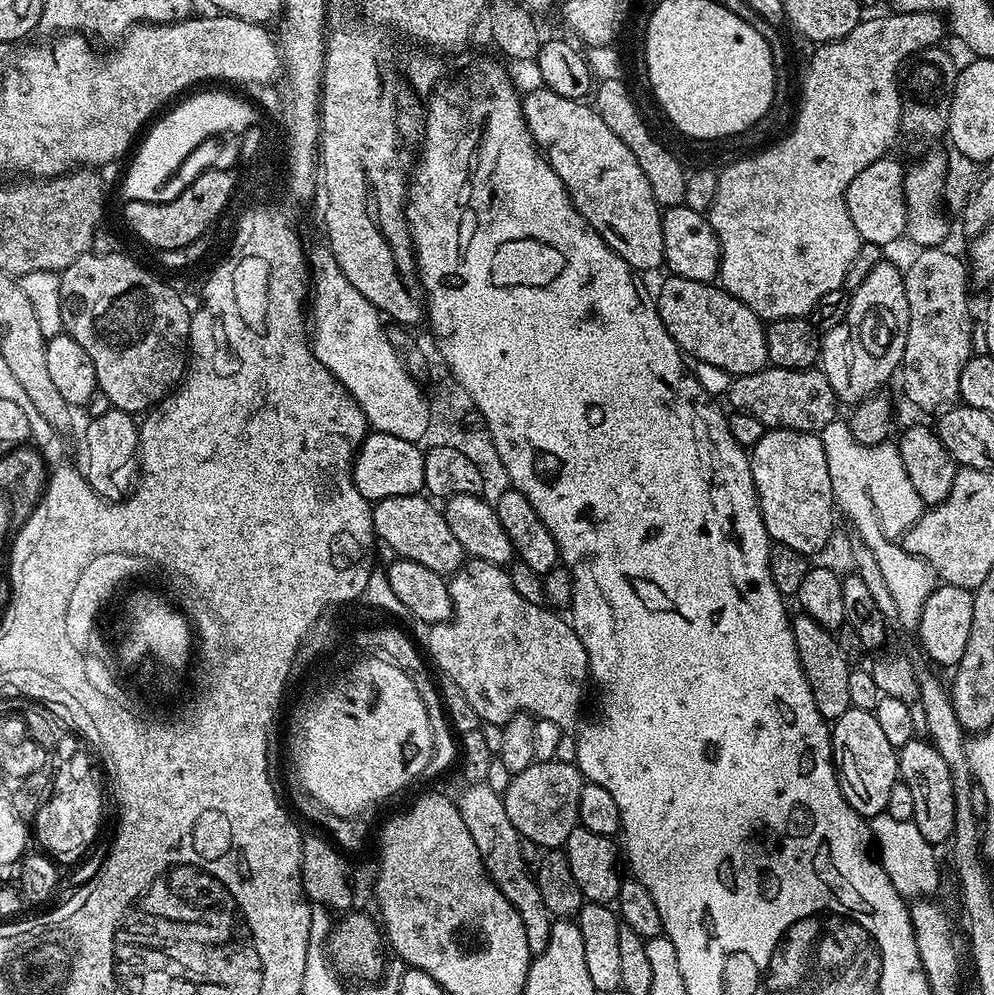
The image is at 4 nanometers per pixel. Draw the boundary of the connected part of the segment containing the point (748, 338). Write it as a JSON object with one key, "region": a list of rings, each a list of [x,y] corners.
{"region":[[[669,275],[668,280],[660,284],[660,293],[655,293],[656,309],[674,342],[685,357],[696,362],[710,362],[710,366],[719,366],[733,378],[746,374],[758,374],[763,368],[769,367],[768,351],[766,350],[766,324],[750,306],[746,306],[738,298],[724,291],[715,283],[694,282],[690,278]]]}

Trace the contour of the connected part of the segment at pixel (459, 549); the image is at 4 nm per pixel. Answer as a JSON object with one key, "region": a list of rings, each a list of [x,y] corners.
{"region":[[[427,495],[382,498],[372,506],[372,517],[376,523],[375,535],[384,539],[384,544],[401,560],[418,562],[441,574],[451,574],[463,566],[466,553],[462,542],[454,538],[454,530],[446,522],[443,511],[431,504]]]}

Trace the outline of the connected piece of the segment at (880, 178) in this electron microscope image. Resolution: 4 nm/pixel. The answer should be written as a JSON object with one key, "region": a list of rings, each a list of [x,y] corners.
{"region":[[[892,159],[870,162],[870,166],[861,170],[846,190],[846,210],[850,210],[850,222],[854,222],[854,230],[858,230],[865,244],[892,244],[899,236],[905,235],[908,226],[908,203],[904,197],[906,168]]]}

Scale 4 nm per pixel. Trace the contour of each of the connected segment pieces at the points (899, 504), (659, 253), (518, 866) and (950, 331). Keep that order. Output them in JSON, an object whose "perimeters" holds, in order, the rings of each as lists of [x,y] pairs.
{"perimeters":[[[[843,419],[831,420],[819,433],[822,446],[826,450],[826,466],[830,466],[830,486],[832,498],[837,509],[840,508],[852,519],[856,527],[855,535],[866,545],[870,546],[879,569],[882,570],[883,580],[890,590],[894,602],[891,607],[900,615],[900,624],[904,628],[919,629],[922,606],[926,606],[926,598],[938,587],[938,577],[931,568],[927,567],[919,556],[911,556],[902,543],[904,533],[914,526],[926,505],[918,498],[909,476],[906,475],[906,466],[902,466],[902,454],[895,443],[885,442],[876,446],[862,446],[854,434],[850,434],[847,423]]],[[[536,86],[529,96],[523,97],[524,117],[536,147],[543,152],[550,162],[554,174],[562,178],[566,190],[572,199],[572,205],[598,230],[598,234],[621,258],[637,273],[652,272],[664,262],[662,246],[662,209],[656,203],[654,190],[650,190],[650,182],[646,182],[646,174],[642,174],[642,166],[638,166],[638,158],[626,147],[626,142],[602,122],[595,107],[584,100],[562,98],[562,94],[554,94],[554,90]]],[[[471,783],[457,799],[456,805],[474,844],[478,847],[479,856],[483,858],[485,870],[502,894],[520,913],[523,926],[526,928],[527,948],[533,957],[540,956],[549,945],[550,930],[553,919],[546,910],[546,904],[539,893],[535,877],[526,866],[524,858],[524,840],[506,814],[502,795],[494,792],[486,783]]],[[[937,246],[935,248],[920,248],[917,256],[913,258],[912,265],[904,272],[904,285],[906,286],[906,306],[910,306],[910,326],[906,334],[906,350],[904,351],[904,362],[902,365],[902,376],[904,372],[904,392],[908,400],[916,408],[925,408],[926,411],[935,413],[937,410],[947,409],[957,403],[960,394],[960,379],[966,362],[974,354],[972,348],[972,312],[968,309],[968,280],[970,281],[970,268],[964,264],[952,252],[947,252],[947,247]]]]}

